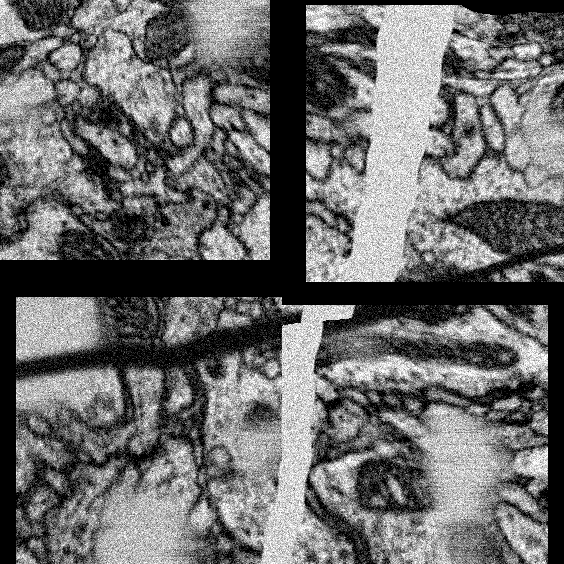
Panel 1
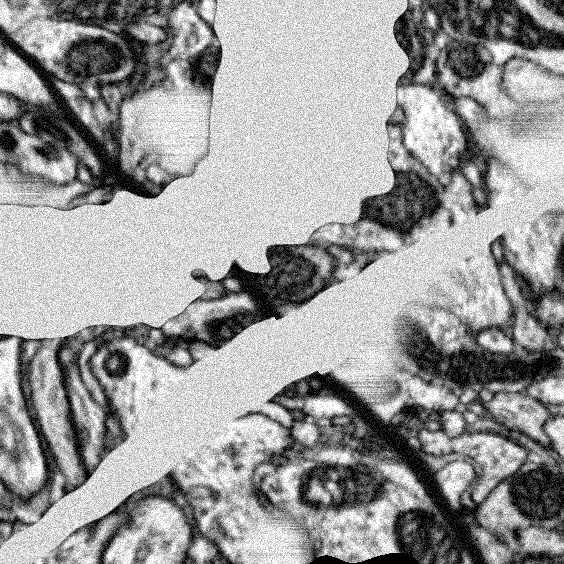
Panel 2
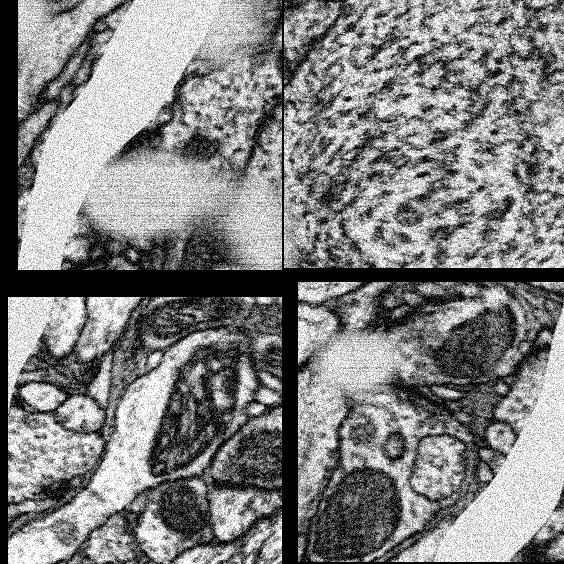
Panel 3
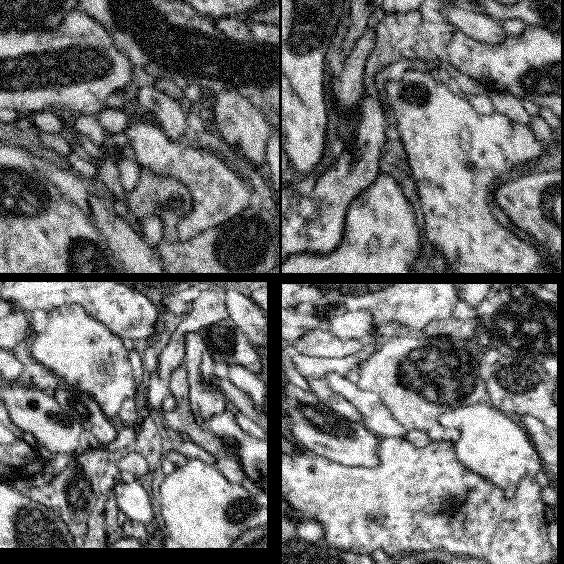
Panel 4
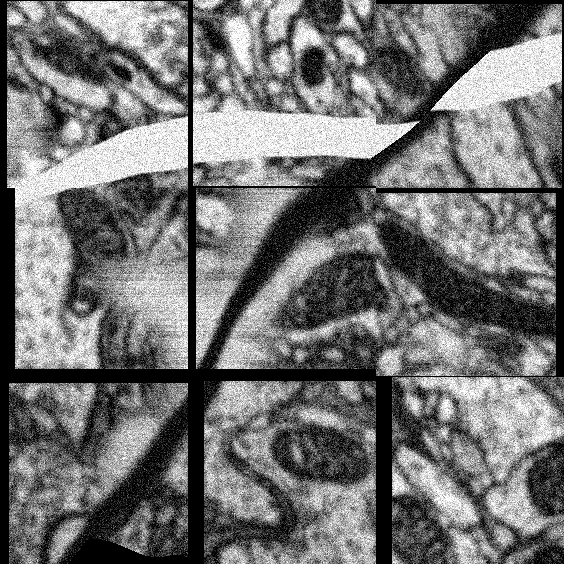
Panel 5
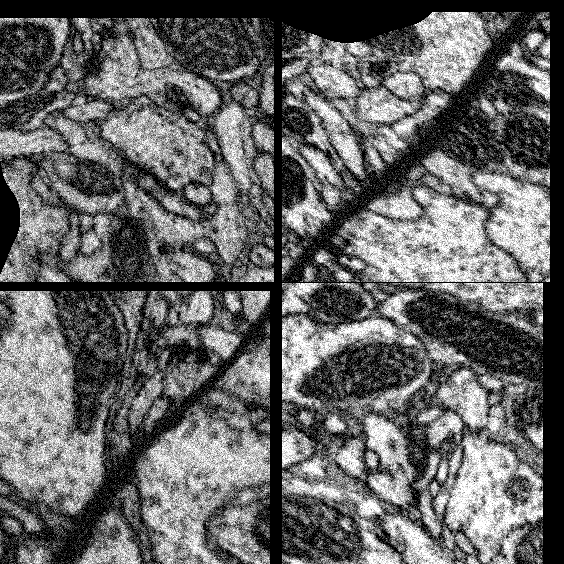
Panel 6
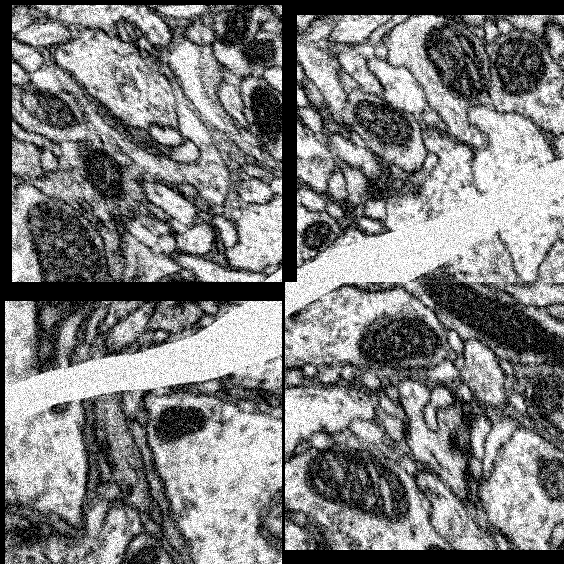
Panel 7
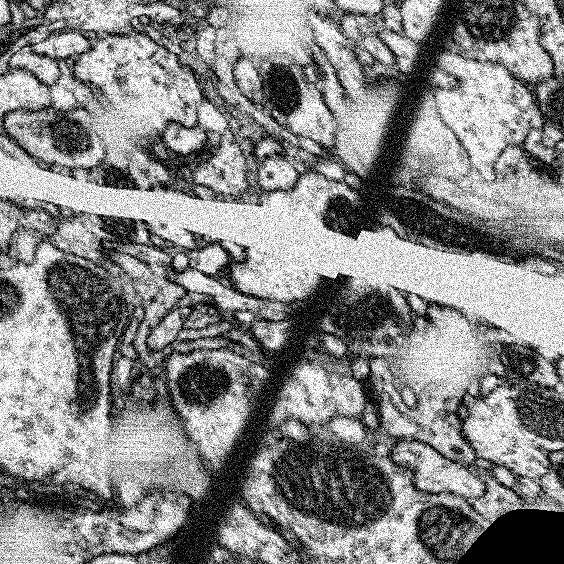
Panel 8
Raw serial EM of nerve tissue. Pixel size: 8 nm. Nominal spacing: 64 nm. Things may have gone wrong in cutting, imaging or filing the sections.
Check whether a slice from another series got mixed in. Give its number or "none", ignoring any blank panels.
3

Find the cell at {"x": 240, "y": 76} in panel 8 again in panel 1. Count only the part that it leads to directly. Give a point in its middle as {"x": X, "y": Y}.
{"x": 221, "y": 117}

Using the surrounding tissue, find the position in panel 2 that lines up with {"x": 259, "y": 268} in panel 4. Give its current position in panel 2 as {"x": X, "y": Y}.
{"x": 561, "y": 512}

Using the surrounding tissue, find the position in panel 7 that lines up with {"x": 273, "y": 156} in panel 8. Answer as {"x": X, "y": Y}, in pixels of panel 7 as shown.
{"x": 256, "y": 175}

